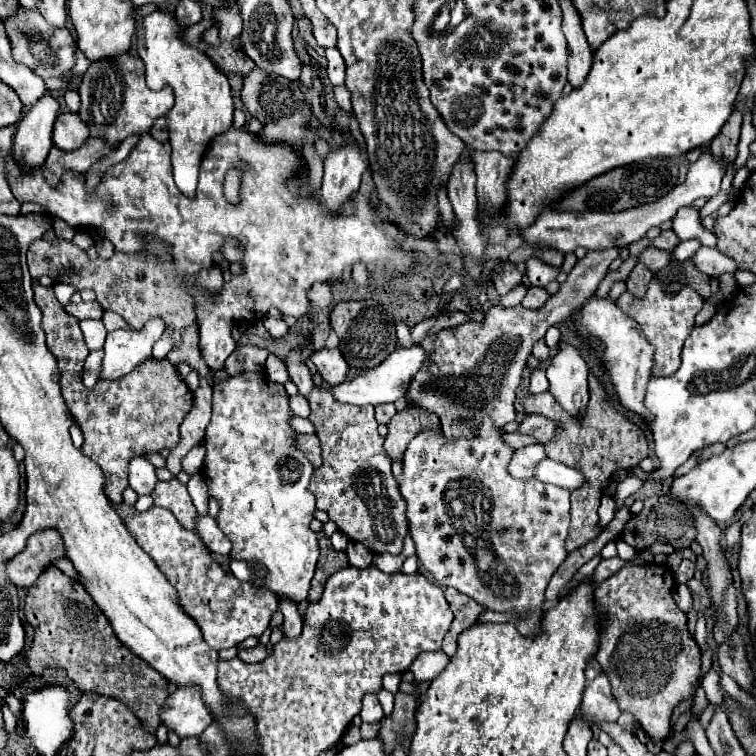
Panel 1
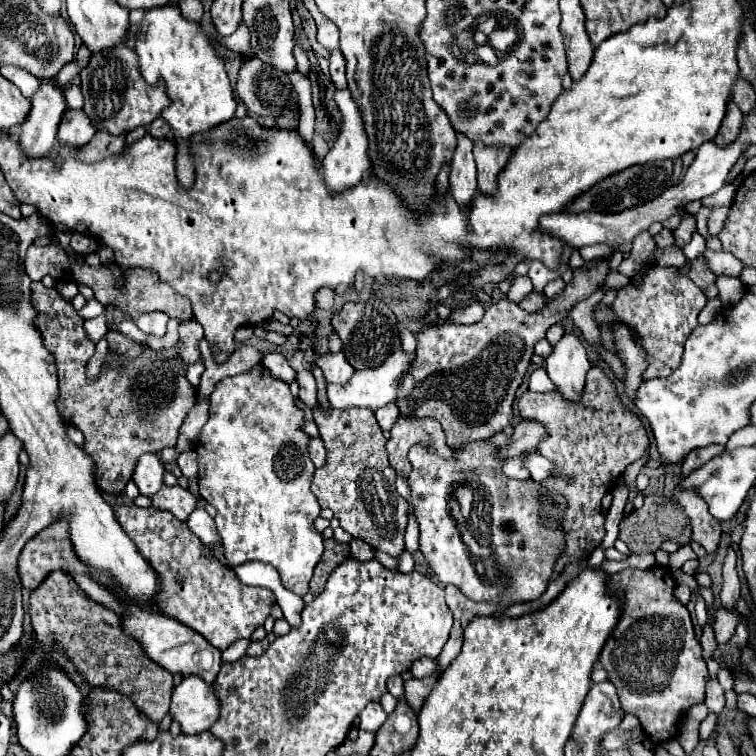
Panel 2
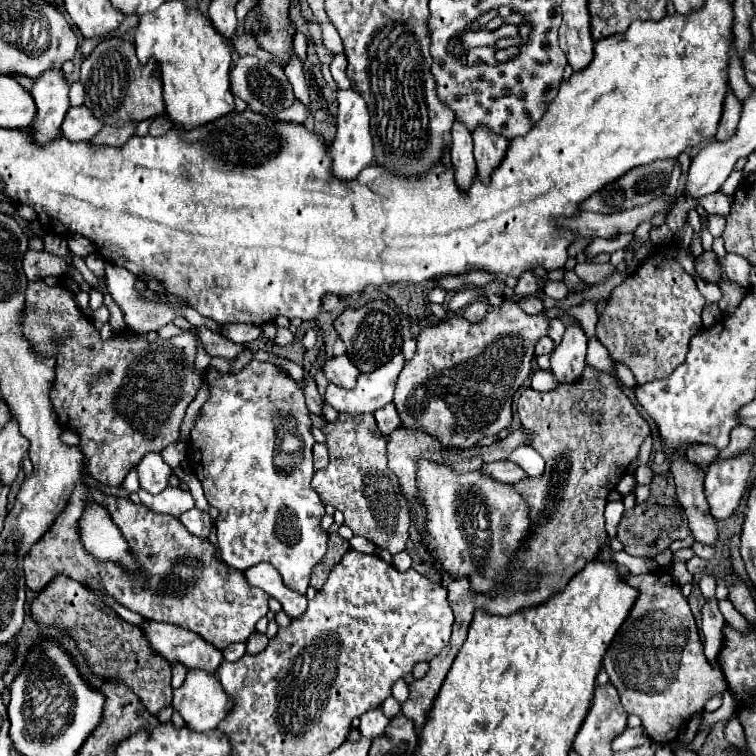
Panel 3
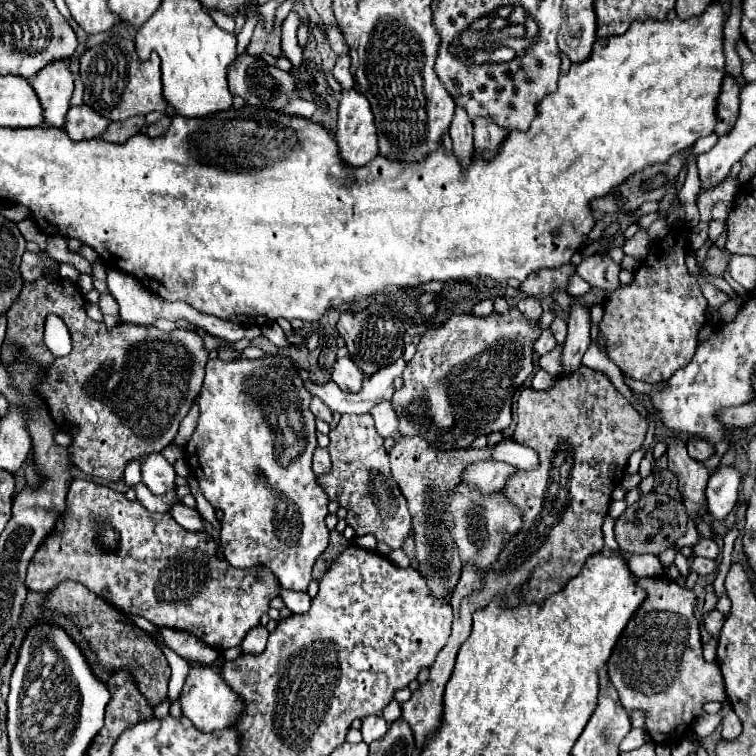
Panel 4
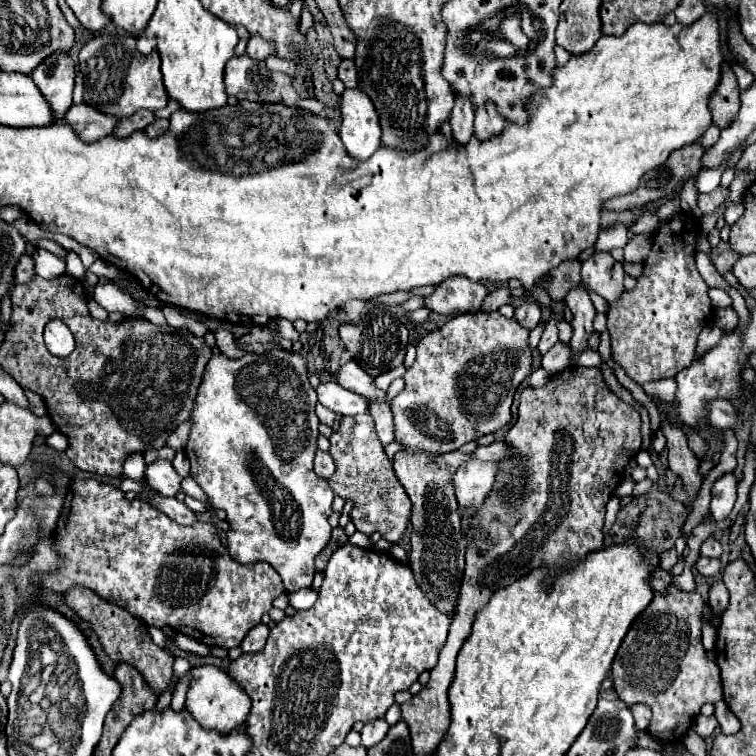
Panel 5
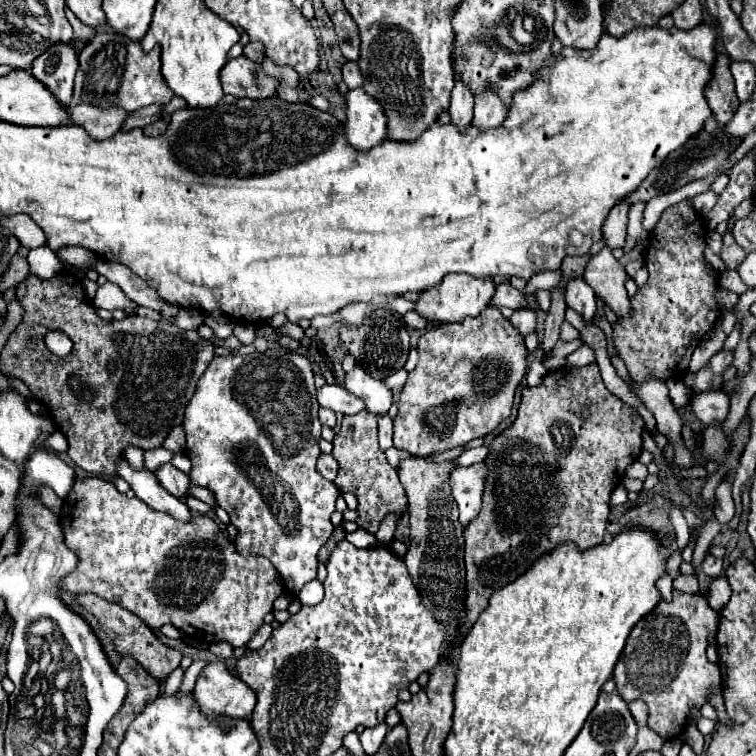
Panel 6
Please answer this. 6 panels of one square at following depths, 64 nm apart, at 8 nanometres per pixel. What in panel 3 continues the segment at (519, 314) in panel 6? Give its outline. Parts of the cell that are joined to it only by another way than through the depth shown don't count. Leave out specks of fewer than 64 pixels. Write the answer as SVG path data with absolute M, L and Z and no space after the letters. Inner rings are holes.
M536 296L520 298L520 300L518 300L518 306L520 306L526 314L542 314L542 310L544 310L542 300L540 300L540 298L536 298Z

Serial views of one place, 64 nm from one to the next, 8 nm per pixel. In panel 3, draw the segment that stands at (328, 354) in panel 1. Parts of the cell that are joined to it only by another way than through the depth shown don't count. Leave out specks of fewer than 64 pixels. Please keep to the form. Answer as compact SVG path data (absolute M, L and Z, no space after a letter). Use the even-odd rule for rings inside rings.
M336 356L332 360L328 360L324 364L324 376L328 378L328 382L342 386L342 388L354 388L360 372L358 368L350 362L348 356Z

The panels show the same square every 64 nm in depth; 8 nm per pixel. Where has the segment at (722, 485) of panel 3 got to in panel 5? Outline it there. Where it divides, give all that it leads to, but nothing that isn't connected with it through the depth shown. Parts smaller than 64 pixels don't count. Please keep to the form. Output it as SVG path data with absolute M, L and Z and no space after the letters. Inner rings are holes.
M724 474L722 478L718 478L712 486L712 504L710 504L710 512L714 518L726 520L728 514L734 508L736 502L736 476L734 474Z

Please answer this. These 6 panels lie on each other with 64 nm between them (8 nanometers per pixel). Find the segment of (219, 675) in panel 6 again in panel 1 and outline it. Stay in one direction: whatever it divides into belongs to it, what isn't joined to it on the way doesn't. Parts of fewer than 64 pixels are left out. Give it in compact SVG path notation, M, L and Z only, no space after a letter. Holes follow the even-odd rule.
M194 684L176 688L168 696L160 716L162 722L180 738L200 736L214 720L210 708L206 708L206 702L202 700L202 692L198 692Z

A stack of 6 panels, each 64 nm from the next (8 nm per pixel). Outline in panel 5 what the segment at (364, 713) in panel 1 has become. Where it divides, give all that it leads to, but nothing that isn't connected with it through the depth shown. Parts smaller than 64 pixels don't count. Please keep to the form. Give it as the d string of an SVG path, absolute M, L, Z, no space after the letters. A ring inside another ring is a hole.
M374 720L374 722L364 724L364 728L362 728L362 746L372 748L374 744L378 744L386 736L388 728L390 726L388 726L386 720Z

